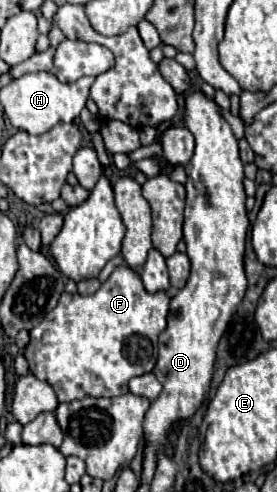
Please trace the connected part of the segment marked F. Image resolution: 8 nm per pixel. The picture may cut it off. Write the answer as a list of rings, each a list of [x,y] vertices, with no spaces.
[[[120,265],[114,269],[114,273],[102,283],[102,287],[92,293],[92,295],[78,295],[78,293],[62,293],[58,305],[46,313],[46,317],[42,319],[40,325],[36,325],[32,331],[30,331],[30,343],[28,347],[24,349],[24,357],[28,359],[28,365],[30,365],[30,373],[36,375],[40,381],[46,381],[54,391],[56,391],[56,397],[60,403],[70,403],[74,399],[84,399],[84,397],[118,397],[124,395],[128,391],[128,381],[132,377],[138,377],[138,375],[146,375],[154,369],[156,365],[156,359],[158,359],[158,335],[166,329],[166,315],[168,315],[168,303],[170,303],[170,297],[166,293],[148,293],[138,277],[138,273],[134,273],[128,265]]]

